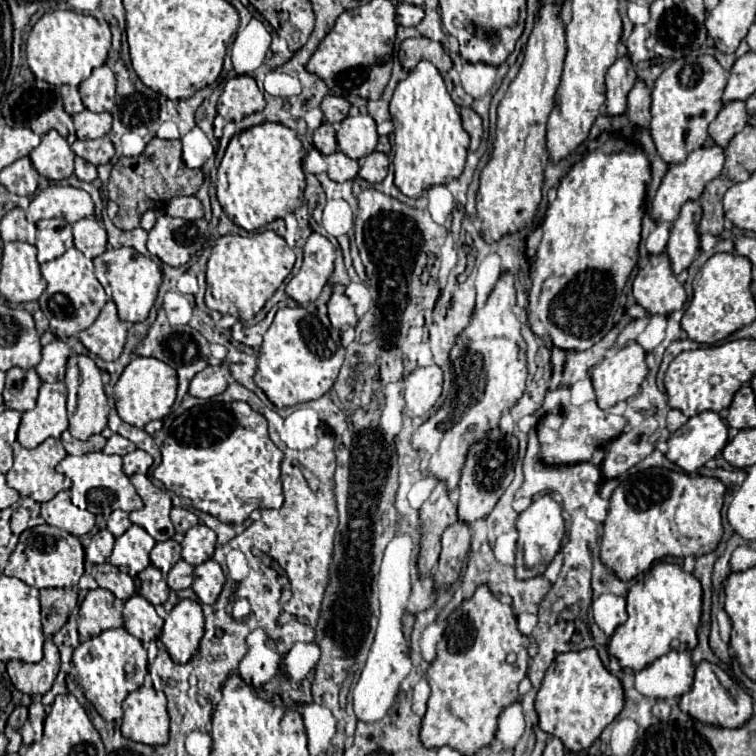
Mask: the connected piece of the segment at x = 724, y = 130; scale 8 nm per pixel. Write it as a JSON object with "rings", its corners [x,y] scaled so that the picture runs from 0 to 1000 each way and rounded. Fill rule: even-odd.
{"rings":[[[966,134],[960,136],[950,155],[939,163],[939,181],[952,192],[960,194],[963,187],[979,176],[989,163],[989,149],[987,149],[987,136],[984,134]]]}

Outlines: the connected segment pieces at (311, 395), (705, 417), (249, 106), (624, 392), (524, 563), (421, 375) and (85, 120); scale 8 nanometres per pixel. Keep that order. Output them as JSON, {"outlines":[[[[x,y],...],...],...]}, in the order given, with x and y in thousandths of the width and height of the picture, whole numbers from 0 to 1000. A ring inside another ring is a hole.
{"outlines":[[[[376,406],[368,409],[357,435],[349,443],[341,472],[339,509],[368,538],[386,538],[423,528],[439,515],[447,491],[455,480],[455,459],[444,435],[434,435],[407,406]]],[[[944,544],[913,552],[884,581],[881,604],[907,626],[921,623],[963,586],[963,565]]],[[[315,99],[296,112],[296,120],[288,131],[288,149],[299,160],[317,160],[325,152],[347,147],[349,139],[349,126],[344,123],[336,102]]],[[[844,454],[823,459],[812,472],[794,478],[783,491],[791,536],[804,541],[844,520],[857,493],[854,464]]],[[[725,652],[722,655],[712,655],[712,657],[706,657],[704,668],[685,681],[683,697],[685,697],[685,705],[688,705],[688,710],[685,710],[685,729],[683,729],[683,761],[685,761],[685,766],[701,766],[706,761],[720,758],[725,745],[733,739],[735,729],[743,724],[743,713],[749,710],[749,692],[743,687],[743,668],[735,665]]],[[[579,483],[545,491],[534,501],[534,530],[540,552],[558,552],[566,546],[585,520],[585,488]]],[[[111,144],[108,149],[98,152],[98,168],[103,184],[130,184],[138,181],[148,168],[146,149],[122,149]]]]}

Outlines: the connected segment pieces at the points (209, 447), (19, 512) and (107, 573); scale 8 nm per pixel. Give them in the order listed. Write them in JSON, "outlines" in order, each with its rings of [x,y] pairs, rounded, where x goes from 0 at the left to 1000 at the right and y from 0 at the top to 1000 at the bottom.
{"outlines":[[[[270,530],[243,546],[238,546],[220,575],[214,589],[214,612],[204,620],[204,634],[214,636],[217,644],[235,657],[243,657],[254,665],[257,673],[278,679],[294,692],[323,692],[336,673],[370,673],[376,665],[373,634],[370,634],[370,610],[376,599],[357,583],[352,554],[336,544],[323,530],[288,533]]],[[[24,671],[24,673],[19,673],[16,687],[13,687],[16,705],[19,705],[19,708],[26,708],[26,705],[37,697],[37,687],[40,687],[40,676],[37,676],[34,671]]],[[[135,745],[124,750],[124,766],[132,776],[148,782],[156,792],[167,795],[177,787],[177,769],[172,761],[161,758],[156,750],[146,745]]]]}

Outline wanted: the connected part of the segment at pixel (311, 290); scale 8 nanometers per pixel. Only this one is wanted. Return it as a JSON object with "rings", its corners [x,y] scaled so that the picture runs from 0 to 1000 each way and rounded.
{"rings":[[[413,308],[402,327],[397,358],[381,372],[378,388],[394,401],[418,398],[442,358],[442,324],[423,308]]]}

